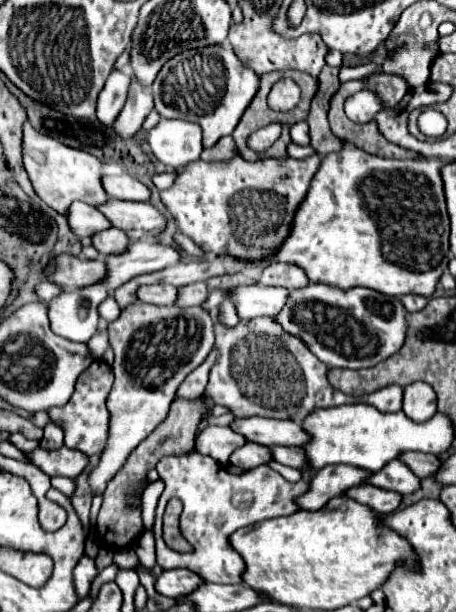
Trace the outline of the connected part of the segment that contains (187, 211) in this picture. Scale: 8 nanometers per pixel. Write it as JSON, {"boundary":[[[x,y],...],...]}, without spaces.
{"boundary":[[[238,154],[230,162],[196,160],[188,164],[174,186],[160,192],[160,196],[174,216],[178,230],[190,236],[206,252],[260,260],[274,254],[288,236],[292,216],[304,200],[318,168],[318,154],[304,160],[266,158],[246,162]]]}

